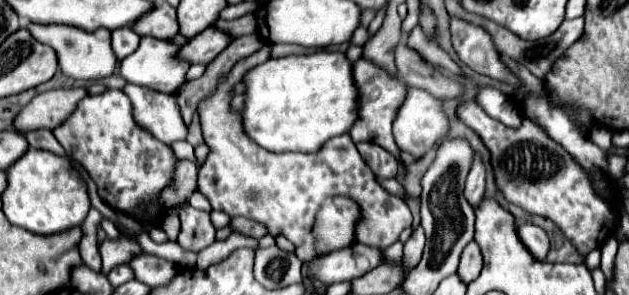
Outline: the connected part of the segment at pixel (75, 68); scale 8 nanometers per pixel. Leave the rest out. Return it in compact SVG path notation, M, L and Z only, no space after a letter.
M27 25L29 31L33 33L33 37L49 47L55 49L57 57L59 57L59 69L73 77L73 79L105 79L109 77L115 67L117 67L117 57L113 55L111 43L109 43L109 29L97 29L93 33L89 31L81 31L77 27L61 27L61 25Z

